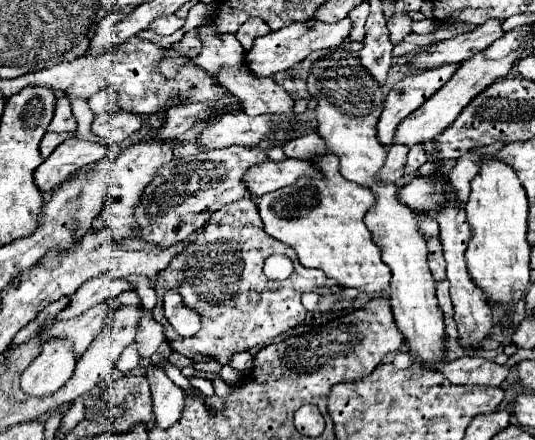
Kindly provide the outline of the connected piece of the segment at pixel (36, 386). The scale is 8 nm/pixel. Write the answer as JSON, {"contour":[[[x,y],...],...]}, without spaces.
{"contour":[[[50,338],[42,346],[42,354],[24,370],[20,386],[28,396],[54,394],[74,374],[76,356],[70,340]]]}

